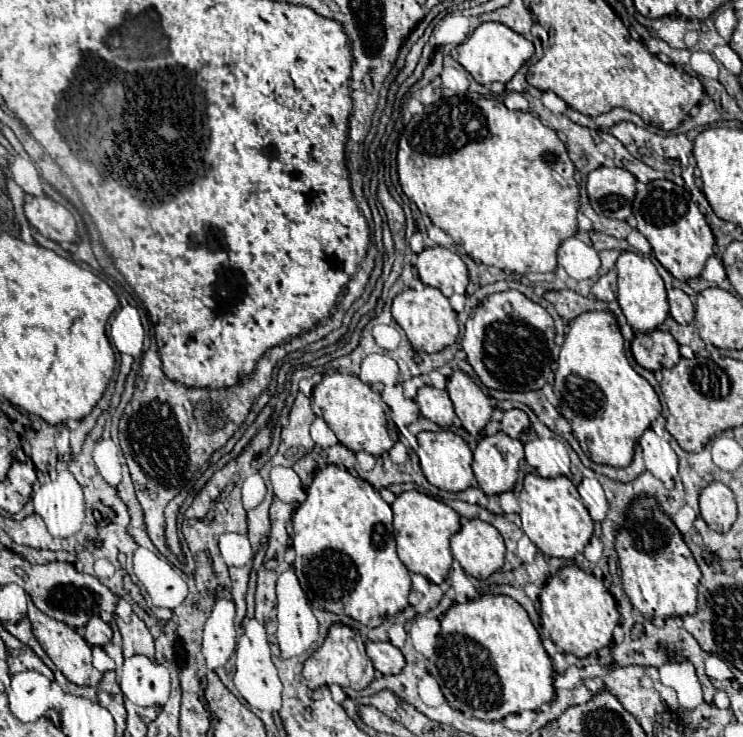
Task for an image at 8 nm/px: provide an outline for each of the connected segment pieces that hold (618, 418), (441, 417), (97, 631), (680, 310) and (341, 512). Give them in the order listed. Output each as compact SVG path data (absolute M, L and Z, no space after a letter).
M586 311L584 315L578 315L574 321L570 321L570 331L564 339L564 345L560 347L554 393L558 397L558 411L572 425L572 431L578 437L582 451L594 463L604 463L612 467L626 467L632 461L638 437L660 415L658 395L652 385L644 377L640 377L628 363L622 333L614 315L608 311Z
M426 385L426 387L420 387L420 391L416 393L416 399L414 401L416 401L420 413L428 421L438 423L440 427L452 425L454 407L452 407L452 401L450 401L450 397L448 397L446 391Z
M92 617L86 625L86 633L84 633L84 639L94 647L104 647L110 639L112 639L112 629L108 623L104 623L100 617Z
M670 289L668 303L670 303L670 315L674 317L674 321L678 321L680 325L688 325L694 321L694 305L684 291Z
M326 465L316 471L306 489L306 501L292 515L292 547L296 551L298 581L314 607L324 607L334 615L348 615L366 627L378 627L386 617L408 605L410 573L396 555L392 509L370 483L354 477L344 467Z

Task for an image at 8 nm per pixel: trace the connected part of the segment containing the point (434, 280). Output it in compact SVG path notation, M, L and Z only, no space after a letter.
M428 247L416 257L418 277L424 285L440 289L446 297L466 293L468 269L466 263L446 247Z

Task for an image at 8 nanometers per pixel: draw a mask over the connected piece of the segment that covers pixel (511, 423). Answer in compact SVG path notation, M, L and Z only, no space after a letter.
M508 409L504 411L504 419L502 419L502 431L506 435L510 435L512 439L518 439L520 433L524 429L530 427L530 421L528 421L528 415L522 411L522 409Z

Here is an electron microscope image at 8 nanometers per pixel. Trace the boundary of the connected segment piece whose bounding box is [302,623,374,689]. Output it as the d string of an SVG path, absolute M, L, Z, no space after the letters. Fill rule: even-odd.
M336 623L330 627L324 643L320 649L316 649L304 663L302 675L306 679L306 685L310 689L318 689L322 685L340 685L340 687L352 687L352 689L364 689L372 679L372 673L364 673L360 681L350 681L348 677L348 641L354 637L354 631L342 623Z

